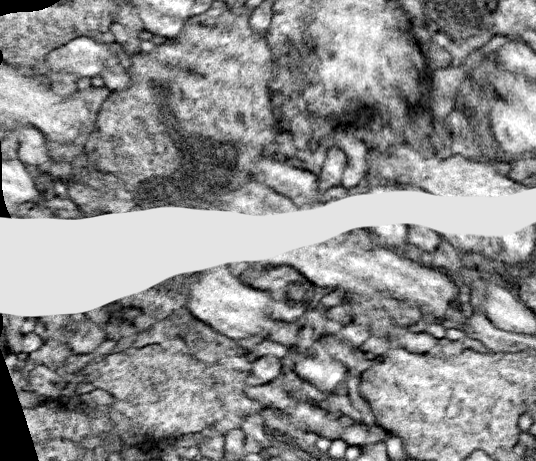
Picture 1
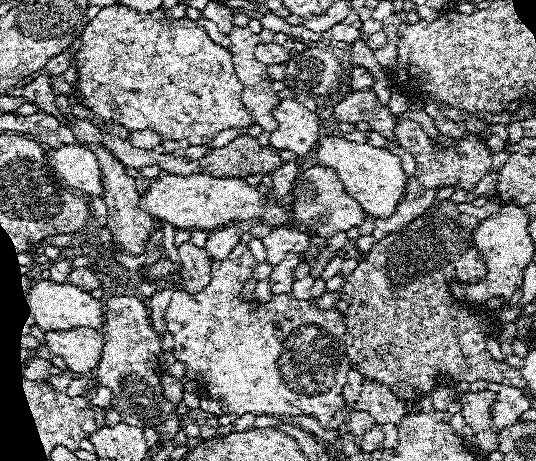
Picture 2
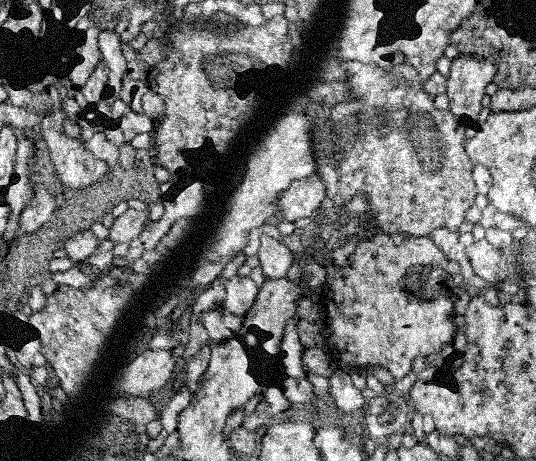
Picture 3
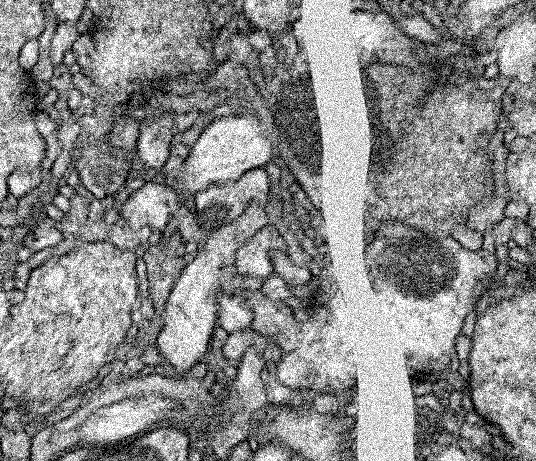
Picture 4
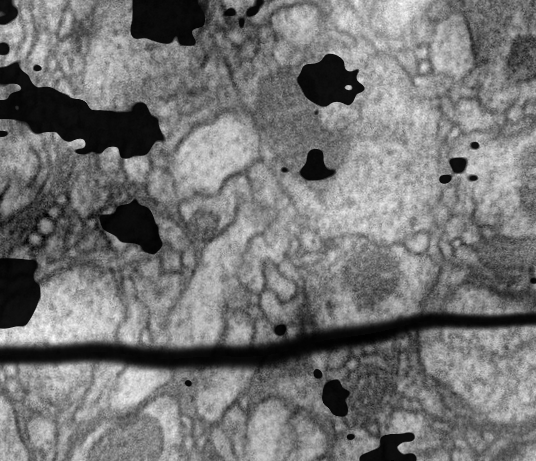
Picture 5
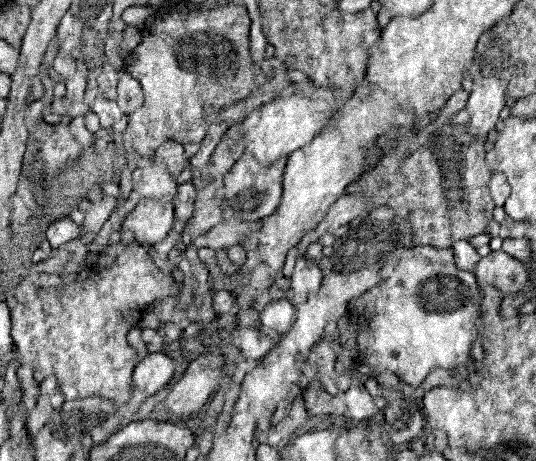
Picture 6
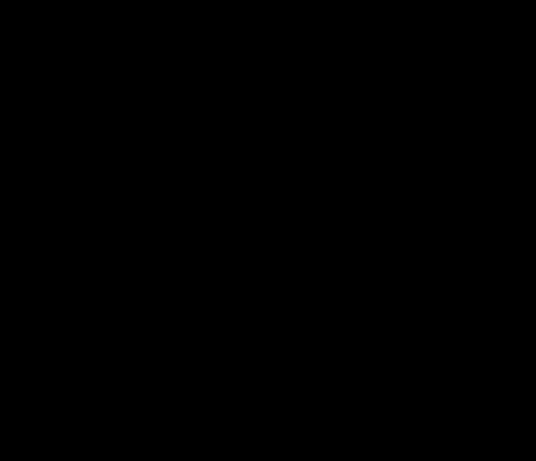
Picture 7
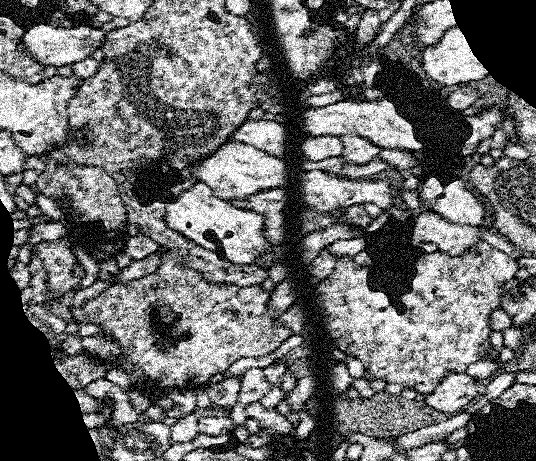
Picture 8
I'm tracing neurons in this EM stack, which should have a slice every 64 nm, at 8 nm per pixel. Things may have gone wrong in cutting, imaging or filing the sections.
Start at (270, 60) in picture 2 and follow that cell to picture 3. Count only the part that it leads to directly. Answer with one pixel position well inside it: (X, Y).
(102, 261)

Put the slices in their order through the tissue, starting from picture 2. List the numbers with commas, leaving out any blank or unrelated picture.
2, 4, 5, 1, 8, 3, 6

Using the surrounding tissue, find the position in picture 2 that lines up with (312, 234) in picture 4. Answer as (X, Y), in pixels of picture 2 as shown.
(317, 284)

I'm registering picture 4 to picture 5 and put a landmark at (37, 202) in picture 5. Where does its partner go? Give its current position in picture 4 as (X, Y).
(48, 181)

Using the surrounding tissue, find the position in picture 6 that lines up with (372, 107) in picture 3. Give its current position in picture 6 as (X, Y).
(402, 125)

